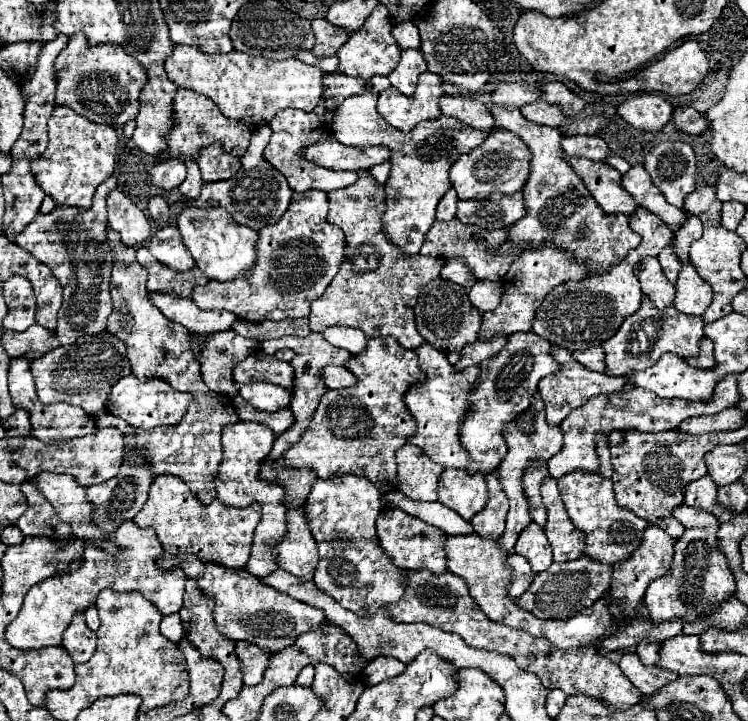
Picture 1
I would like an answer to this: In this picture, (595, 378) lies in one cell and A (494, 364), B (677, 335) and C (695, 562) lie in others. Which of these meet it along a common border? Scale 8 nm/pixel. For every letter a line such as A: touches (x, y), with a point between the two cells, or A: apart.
A: touches (553, 373)
B: touches (616, 375)
C: apart

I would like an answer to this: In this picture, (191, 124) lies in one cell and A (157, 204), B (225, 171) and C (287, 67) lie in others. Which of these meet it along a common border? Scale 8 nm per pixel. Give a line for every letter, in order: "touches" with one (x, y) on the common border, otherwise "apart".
A: apart
B: touches (222, 147)
C: touches (217, 105)

